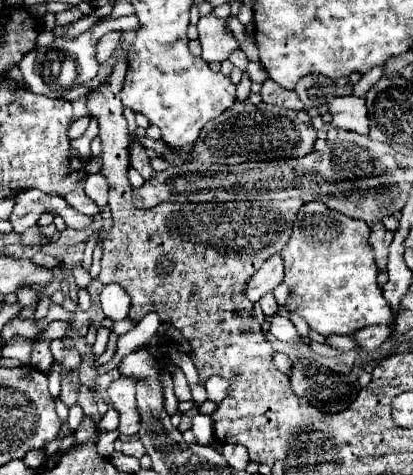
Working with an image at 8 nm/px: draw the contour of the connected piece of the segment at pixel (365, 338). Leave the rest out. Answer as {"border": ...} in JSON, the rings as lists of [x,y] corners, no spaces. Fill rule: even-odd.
{"border":[[[375,325],[375,327],[367,327],[367,329],[359,329],[357,333],[353,333],[351,337],[355,339],[357,347],[363,351],[375,351],[379,349],[379,345],[391,335],[393,325]]]}

